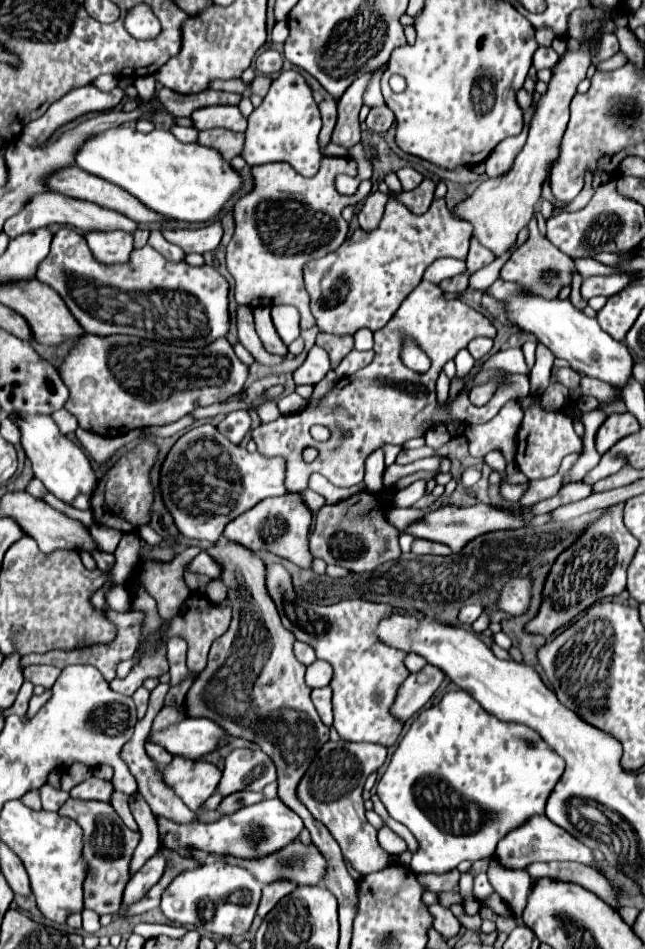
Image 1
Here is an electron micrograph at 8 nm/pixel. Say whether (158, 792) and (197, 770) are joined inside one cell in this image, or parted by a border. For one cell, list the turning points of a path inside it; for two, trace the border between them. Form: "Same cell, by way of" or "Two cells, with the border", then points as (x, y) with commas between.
Two cells, with the border (159, 767), (167, 786), (193, 812), (199, 813)

